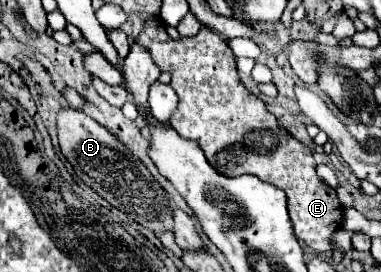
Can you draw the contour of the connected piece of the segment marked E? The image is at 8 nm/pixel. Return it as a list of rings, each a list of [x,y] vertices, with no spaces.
[[[156,18],[146,20],[144,30],[140,32],[140,36],[136,40],[150,50],[150,54],[158,66],[164,66],[172,72],[170,86],[178,94],[178,106],[170,118],[170,126],[176,132],[180,132],[184,138],[196,140],[202,146],[210,166],[214,170],[218,170],[220,174],[224,174],[224,176],[254,174],[260,180],[270,182],[270,184],[278,186],[280,190],[284,190],[288,196],[288,212],[294,222],[296,238],[302,240],[304,244],[308,244],[310,248],[314,248],[316,252],[332,252],[334,244],[330,238],[338,228],[342,228],[342,220],[344,220],[338,194],[334,188],[330,188],[316,176],[316,160],[312,158],[312,152],[308,146],[304,146],[296,138],[278,138],[280,124],[278,124],[276,116],[270,114],[266,110],[266,104],[242,84],[242,80],[236,72],[234,54],[228,48],[228,44],[220,36],[216,36],[212,30],[200,30],[194,38],[172,40],[166,34],[164,24]]]

